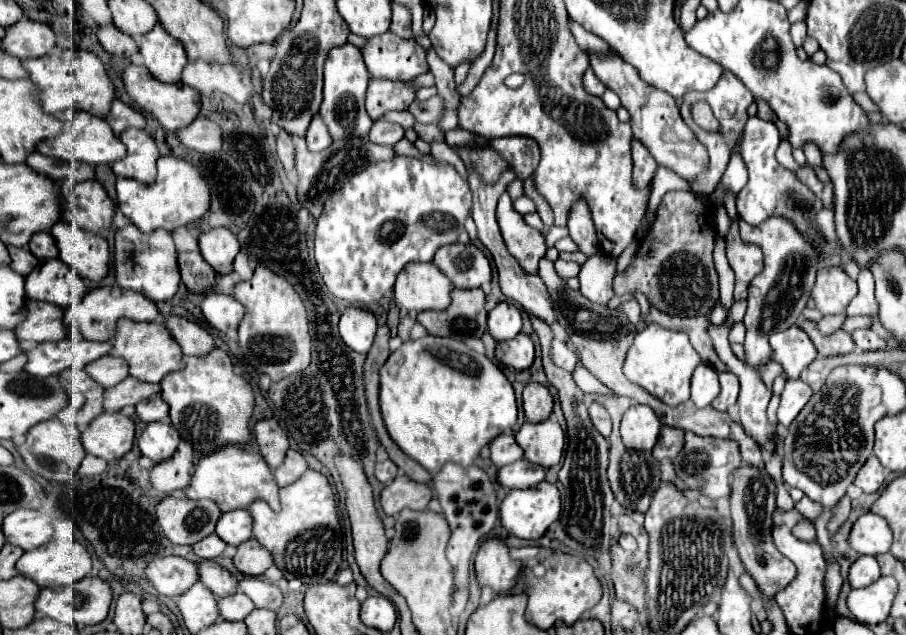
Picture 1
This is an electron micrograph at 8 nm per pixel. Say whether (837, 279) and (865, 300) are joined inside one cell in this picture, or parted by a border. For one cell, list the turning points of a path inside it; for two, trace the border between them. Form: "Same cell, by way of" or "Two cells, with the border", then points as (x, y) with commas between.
Two cells, with the border (846, 313), (846, 309), (850, 306), (850, 303), (855, 299), (855, 296), (858, 292), (858, 281), (856, 280)

